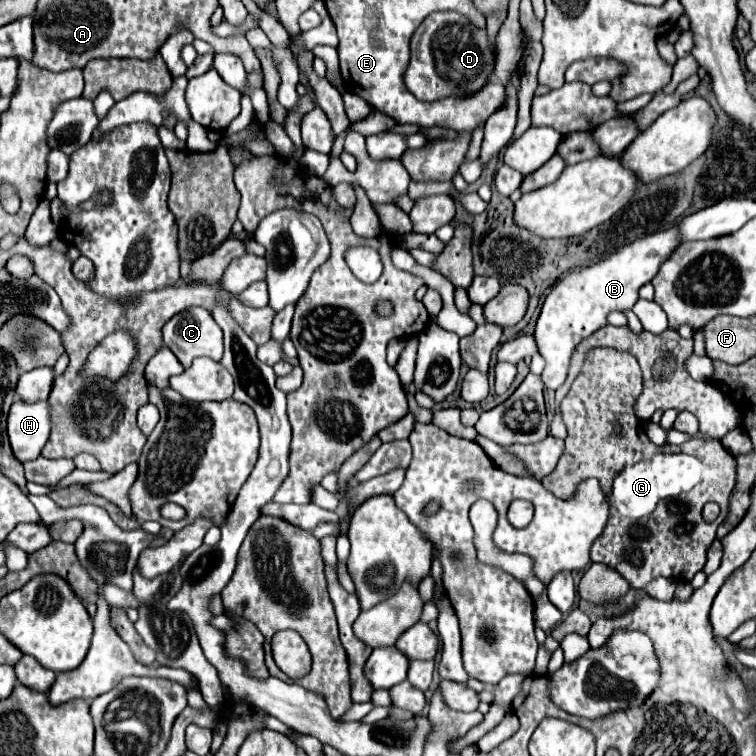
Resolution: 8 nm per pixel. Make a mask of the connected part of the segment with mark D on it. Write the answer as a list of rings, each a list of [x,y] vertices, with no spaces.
[[[438,11],[428,15],[412,37],[412,57],[406,71],[406,87],[420,101],[433,102],[448,95],[470,95],[488,83],[494,71],[494,43],[488,39],[486,29],[476,29],[464,15],[452,11]]]

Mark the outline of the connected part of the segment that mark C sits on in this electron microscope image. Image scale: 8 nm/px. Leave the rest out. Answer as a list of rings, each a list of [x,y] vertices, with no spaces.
[[[190,307],[174,315],[164,325],[162,335],[166,347],[184,367],[190,367],[192,361],[200,355],[214,361],[222,359],[222,329],[202,307]]]

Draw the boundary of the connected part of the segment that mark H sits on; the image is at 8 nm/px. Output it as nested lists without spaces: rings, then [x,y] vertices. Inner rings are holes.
[[[16,399],[8,413],[8,437],[12,453],[20,463],[40,457],[40,451],[50,437],[48,403],[38,401],[24,405],[24,401]]]

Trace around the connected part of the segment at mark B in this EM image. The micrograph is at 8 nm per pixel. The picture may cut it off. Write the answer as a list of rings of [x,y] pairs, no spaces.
[[[676,229],[660,231],[648,237],[642,237],[640,241],[634,241],[632,245],[624,245],[606,259],[580,267],[570,271],[562,281],[558,281],[548,297],[544,299],[538,323],[536,323],[536,343],[538,351],[546,359],[546,369],[542,373],[542,381],[548,389],[558,389],[566,381],[568,361],[576,345],[592,335],[594,331],[608,325],[608,313],[612,311],[628,311],[638,301],[638,289],[652,281],[652,277],[658,273],[664,259],[668,259],[668,253],[676,249]]]

